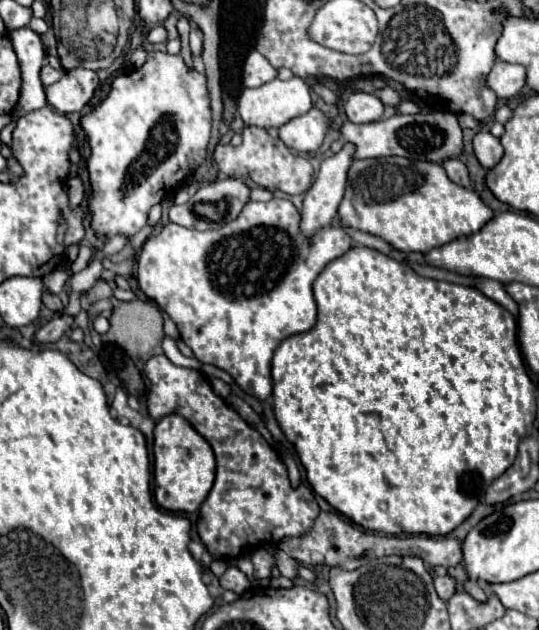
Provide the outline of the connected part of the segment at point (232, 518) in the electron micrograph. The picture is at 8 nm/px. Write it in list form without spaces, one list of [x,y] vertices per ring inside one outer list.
[[[153,356],[145,364],[145,376],[151,380],[151,390],[147,398],[149,414],[155,420],[167,414],[181,414],[211,444],[215,452],[217,478],[209,496],[201,504],[199,520],[197,520],[197,532],[213,558],[235,560],[243,556],[245,552],[253,552],[267,544],[279,544],[283,538],[303,536],[305,532],[311,530],[315,518],[319,516],[319,504],[311,488],[305,484],[299,484],[297,488],[291,486],[291,480],[287,476],[287,466],[281,462],[279,454],[267,444],[267,440],[255,428],[251,428],[223,398],[219,398],[213,392],[213,388],[209,386],[207,374],[199,370],[175,366],[169,362],[167,356]]]

